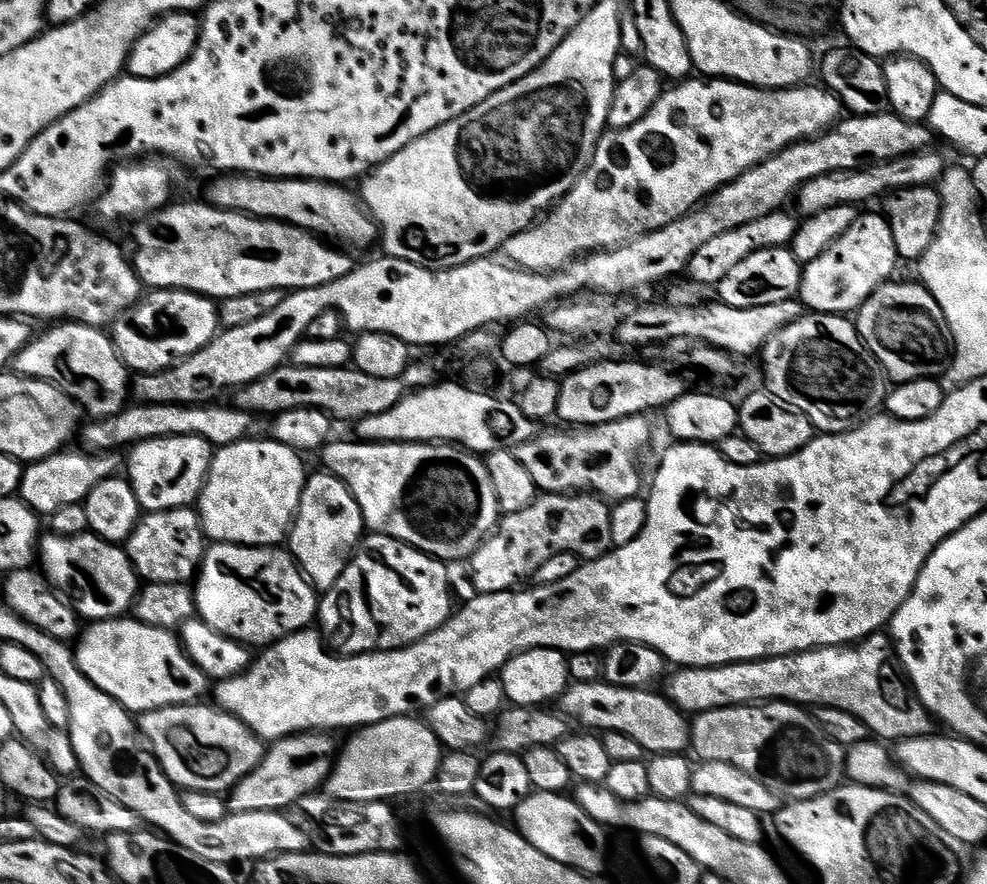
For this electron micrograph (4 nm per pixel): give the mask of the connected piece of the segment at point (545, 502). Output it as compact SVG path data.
M540 494L533 504L526 506L524 510L517 512L509 512L501 519L497 529L491 536L485 540L484 545L476 551L470 558L470 565L472 564L472 584L476 587L477 593L483 594L485 592L510 592L517 587L519 580L531 581L538 569L548 561L548 559L557 552L574 552L580 557L581 561L587 562L589 560L596 560L599 556L605 556L606 553L613 551L614 545L611 540L611 516L612 508L600 496L596 494Z

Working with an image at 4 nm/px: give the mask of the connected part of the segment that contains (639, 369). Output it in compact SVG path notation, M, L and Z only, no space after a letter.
M624 359L592 364L563 377L560 380L556 416L564 419L568 426L609 424L622 418L651 413L651 408L667 409L669 404L690 391L690 384L678 373L660 364L639 364L636 360Z

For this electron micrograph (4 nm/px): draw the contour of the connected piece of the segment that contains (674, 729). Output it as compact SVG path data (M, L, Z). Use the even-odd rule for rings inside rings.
M603 679L581 684L569 683L561 694L558 708L569 721L581 724L581 729L597 733L617 732L634 738L645 753L652 756L684 754L692 743L692 725L689 717L681 712L667 695L660 696L648 688L623 688L605 682ZM597 728L597 729L596 729Z

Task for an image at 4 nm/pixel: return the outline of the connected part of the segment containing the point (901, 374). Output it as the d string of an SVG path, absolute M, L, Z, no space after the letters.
M893 278L888 283L878 286L870 298L855 313L854 323L875 363L883 368L889 381L896 384L914 382L918 378L940 378L947 372L952 363L952 335L946 322L946 314L942 314L942 306L930 294L930 290L919 282L907 284L904 280Z

